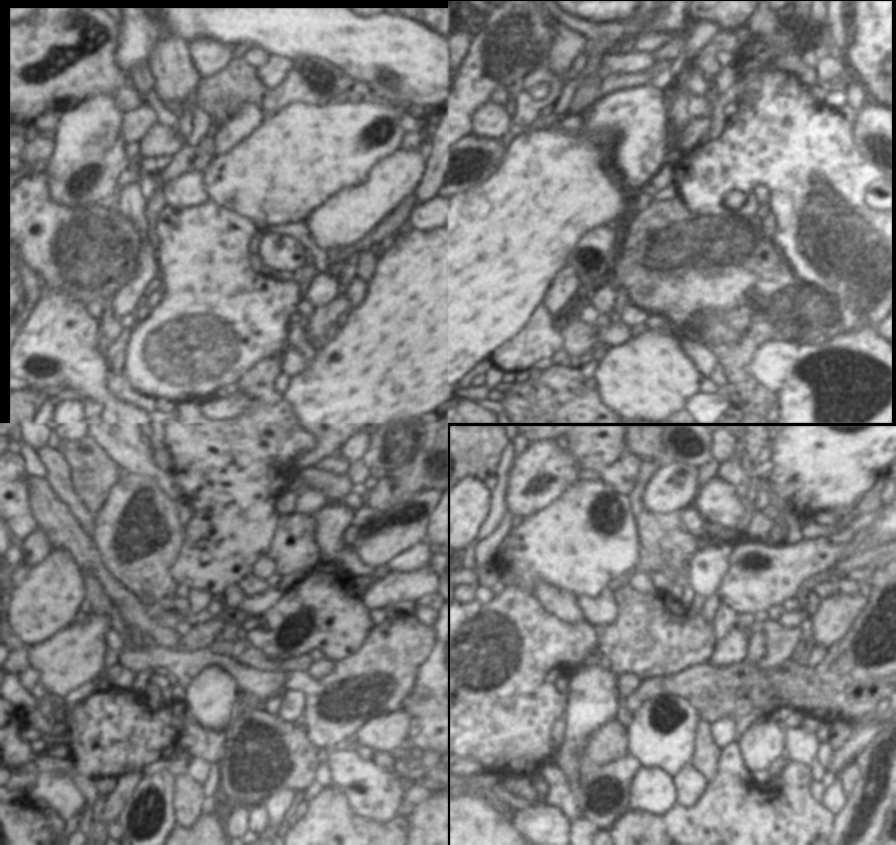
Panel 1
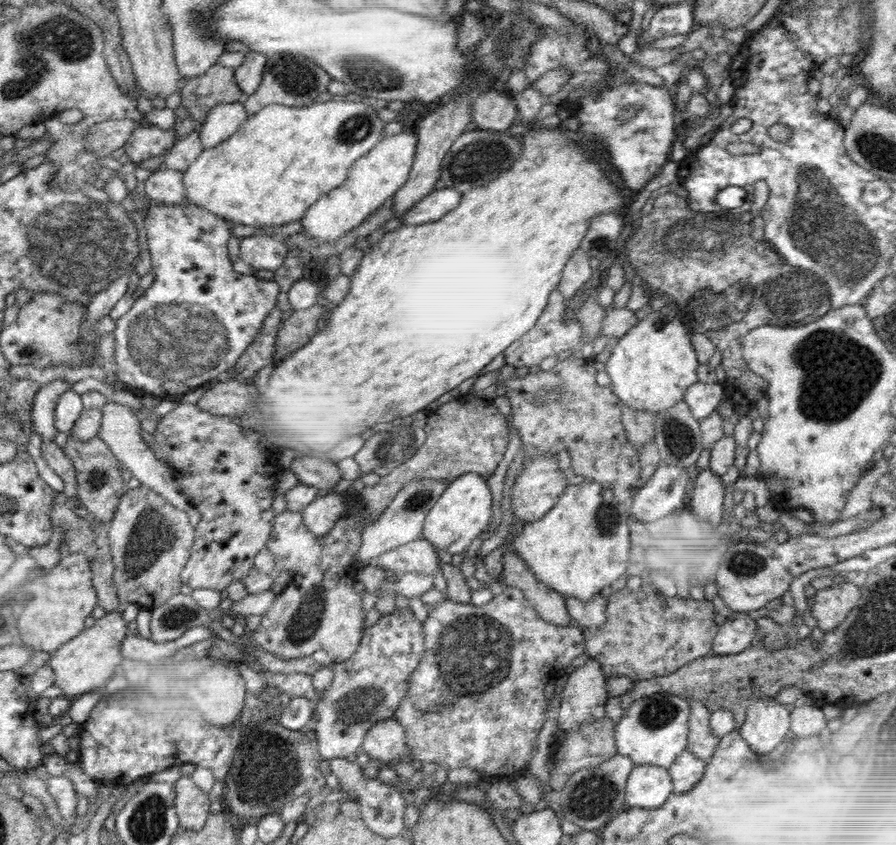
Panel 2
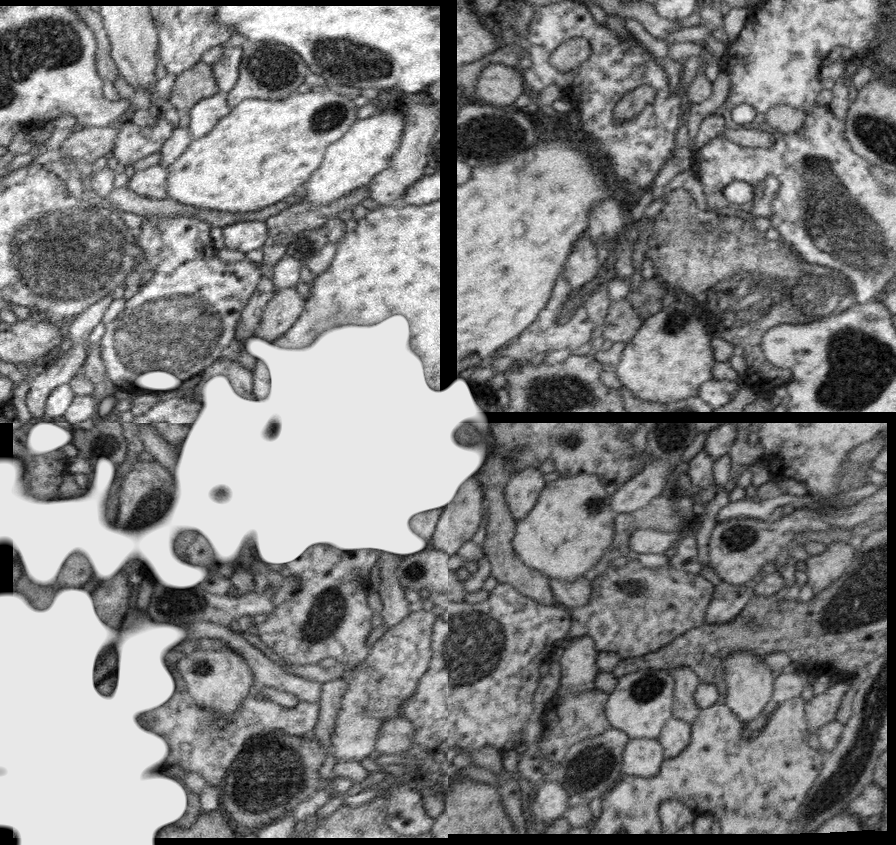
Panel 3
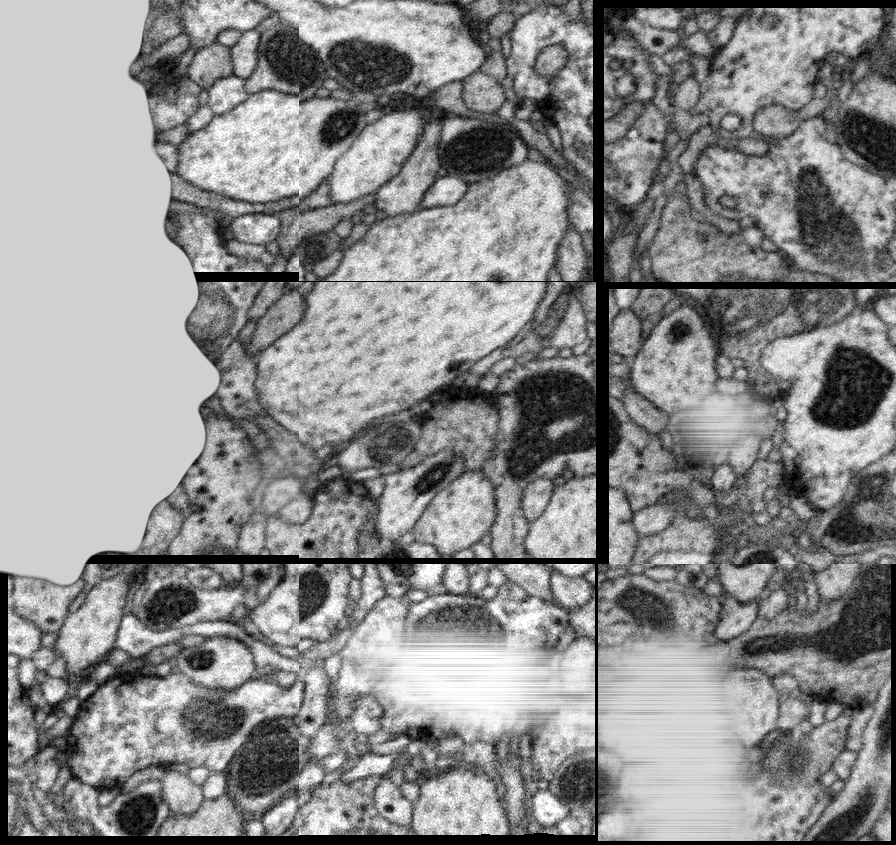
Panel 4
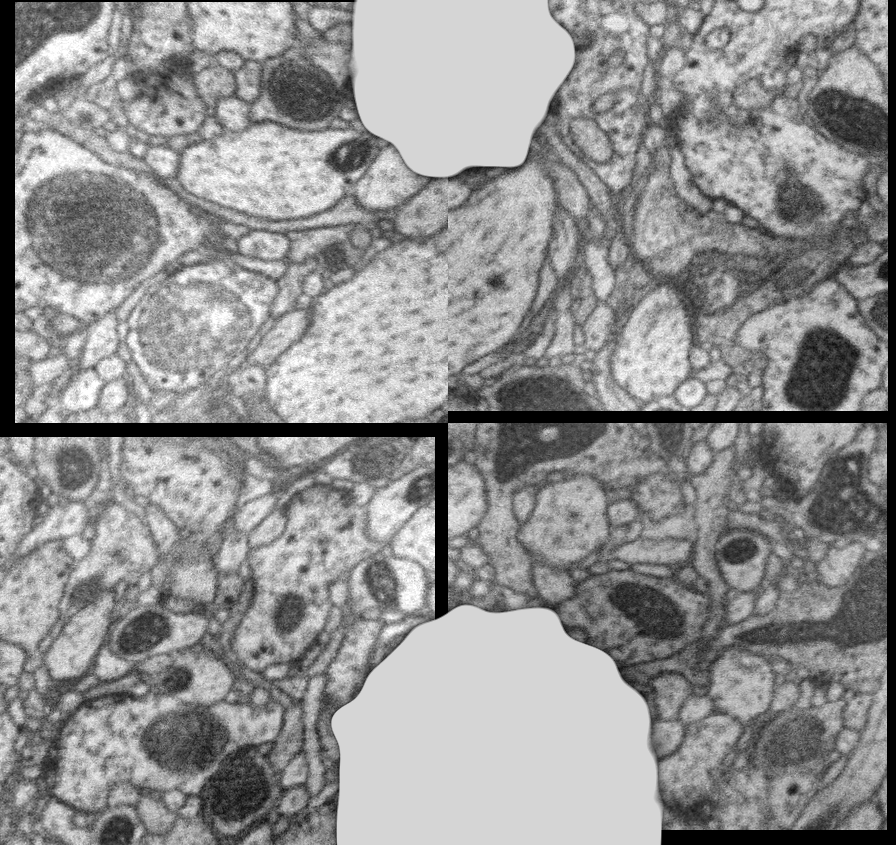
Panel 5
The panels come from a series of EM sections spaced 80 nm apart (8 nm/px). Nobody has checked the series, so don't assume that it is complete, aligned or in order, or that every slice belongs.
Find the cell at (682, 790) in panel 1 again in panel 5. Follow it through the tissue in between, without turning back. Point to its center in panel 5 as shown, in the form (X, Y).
(665, 736)

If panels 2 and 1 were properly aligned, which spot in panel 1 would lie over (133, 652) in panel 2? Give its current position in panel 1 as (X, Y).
(125, 644)

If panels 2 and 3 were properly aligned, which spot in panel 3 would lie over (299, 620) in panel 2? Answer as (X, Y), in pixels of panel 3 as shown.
(310, 628)

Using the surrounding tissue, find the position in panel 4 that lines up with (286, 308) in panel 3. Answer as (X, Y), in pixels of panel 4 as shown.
(296, 304)

